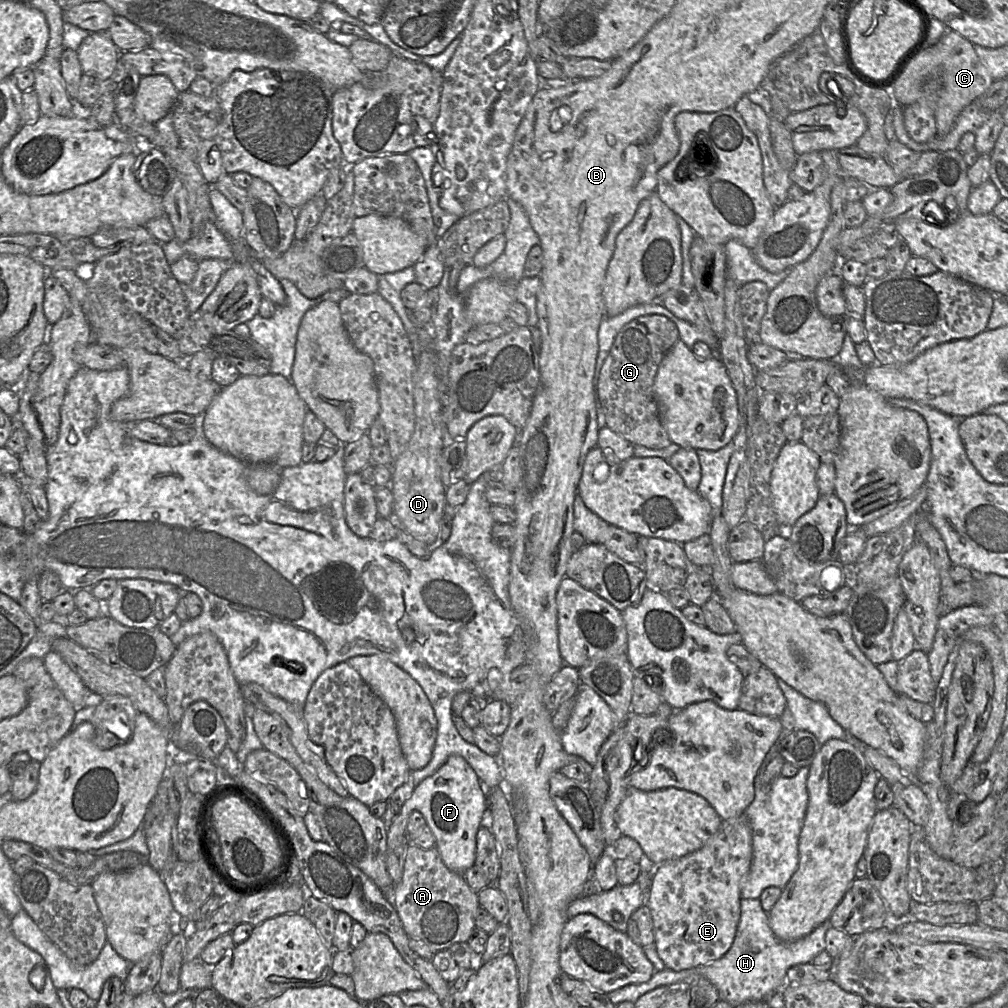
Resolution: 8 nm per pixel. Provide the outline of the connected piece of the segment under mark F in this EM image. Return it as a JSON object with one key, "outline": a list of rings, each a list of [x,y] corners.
{"outline":[[[457,754],[450,755],[446,762],[433,775],[425,778],[415,786],[411,797],[404,802],[400,812],[388,828],[387,848],[394,849],[404,842],[409,842],[407,833],[408,818],[412,811],[418,810],[423,814],[435,836],[436,848],[444,864],[451,871],[463,875],[475,863],[476,836],[480,826],[485,823],[485,811],[488,809],[488,796],[489,792],[465,758]]]}

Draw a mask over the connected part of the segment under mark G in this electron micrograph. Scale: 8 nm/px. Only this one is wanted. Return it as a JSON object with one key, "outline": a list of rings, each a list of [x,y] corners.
{"outline":[[[640,316],[623,326],[602,365],[596,395],[605,415],[605,426],[633,445],[657,450],[672,443],[660,419],[653,384],[659,364],[679,339],[677,326],[667,317]]]}

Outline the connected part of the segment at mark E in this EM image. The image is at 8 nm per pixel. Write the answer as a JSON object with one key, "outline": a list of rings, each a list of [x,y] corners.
{"outline":[[[745,814],[722,820],[719,830],[698,850],[655,866],[646,905],[654,927],[654,944],[666,968],[681,971],[720,959],[731,947],[740,921],[740,886],[752,860],[752,830]]]}

